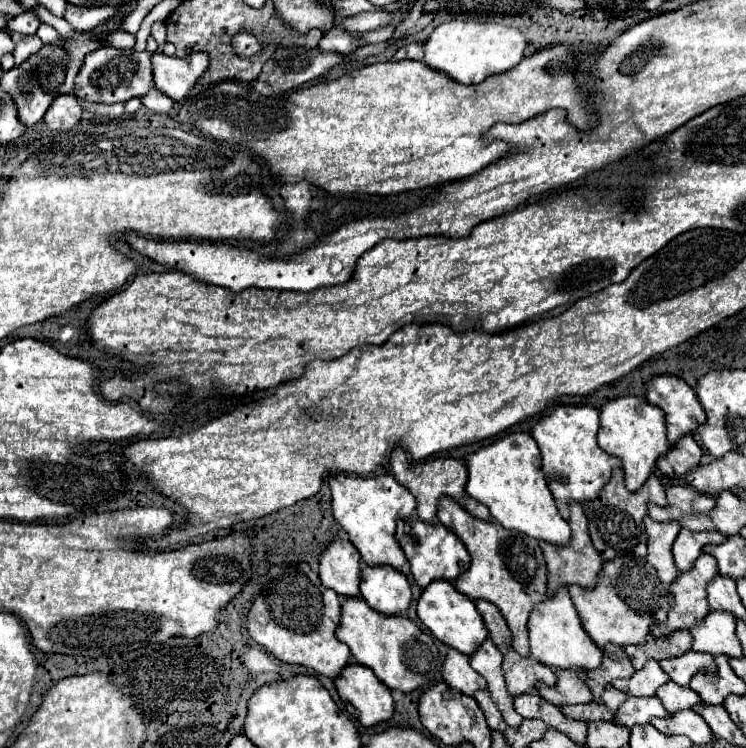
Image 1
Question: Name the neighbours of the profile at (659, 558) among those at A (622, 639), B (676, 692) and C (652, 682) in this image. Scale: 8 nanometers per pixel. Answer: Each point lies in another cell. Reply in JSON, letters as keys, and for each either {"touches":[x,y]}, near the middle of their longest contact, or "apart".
{"A":{"touches":[655,571]},"B":"apart","C":"apart"}

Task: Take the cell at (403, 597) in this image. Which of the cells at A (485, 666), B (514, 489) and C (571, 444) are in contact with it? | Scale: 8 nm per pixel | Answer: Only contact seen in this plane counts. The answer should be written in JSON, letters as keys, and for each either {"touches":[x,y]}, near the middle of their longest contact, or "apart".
{"A":"apart","B":"apart","C":"apart"}

